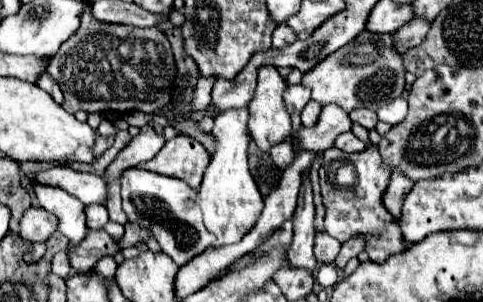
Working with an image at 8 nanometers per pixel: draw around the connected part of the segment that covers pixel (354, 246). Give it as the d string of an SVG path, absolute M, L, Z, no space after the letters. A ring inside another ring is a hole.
M355 235L355 237L351 237L349 241L345 241L343 247L341 247L341 253L339 253L337 259L335 259L335 265L337 265L339 269L343 269L349 259L357 257L357 255L365 249L365 239L367 239L365 235Z

